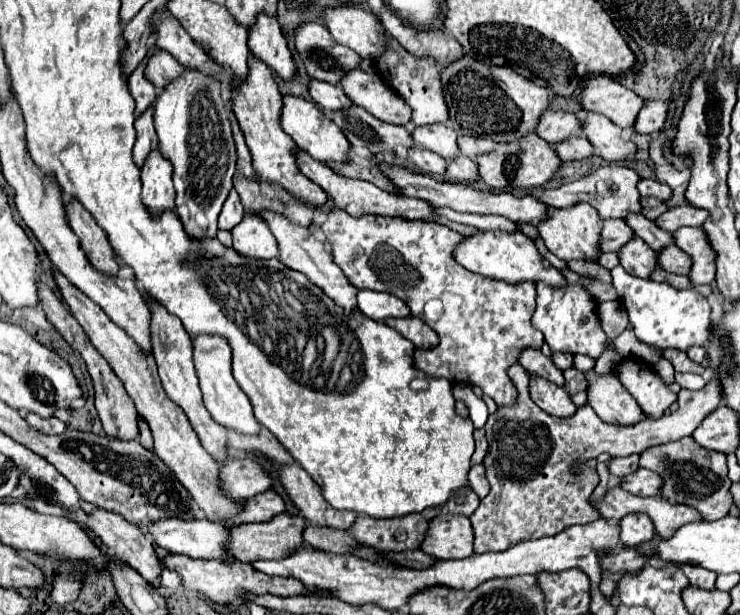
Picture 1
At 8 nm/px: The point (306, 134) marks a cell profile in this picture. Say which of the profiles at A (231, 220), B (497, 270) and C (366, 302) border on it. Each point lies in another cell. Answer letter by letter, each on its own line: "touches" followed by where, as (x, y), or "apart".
A: apart
B: apart
C: apart

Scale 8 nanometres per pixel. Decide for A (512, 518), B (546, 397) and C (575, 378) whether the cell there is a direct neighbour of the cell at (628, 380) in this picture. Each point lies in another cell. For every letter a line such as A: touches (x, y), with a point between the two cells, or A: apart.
A: touches (657, 418)
B: apart
C: apart

